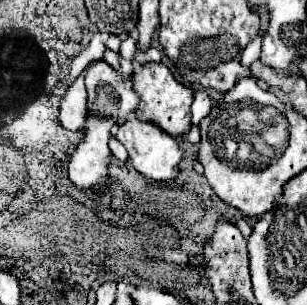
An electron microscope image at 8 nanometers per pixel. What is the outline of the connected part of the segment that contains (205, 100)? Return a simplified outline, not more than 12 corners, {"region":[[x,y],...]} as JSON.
{"region":[[204,89],[194,93],[192,123],[198,125],[212,109]]}

